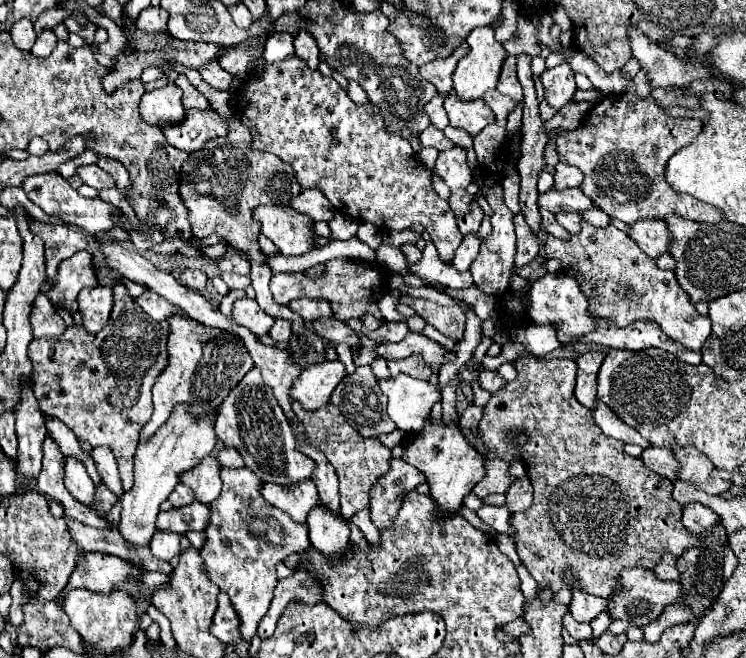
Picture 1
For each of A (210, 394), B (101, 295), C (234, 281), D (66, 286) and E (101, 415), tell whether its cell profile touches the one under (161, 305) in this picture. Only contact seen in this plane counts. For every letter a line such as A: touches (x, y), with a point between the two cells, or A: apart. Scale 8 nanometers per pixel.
A: touches (173, 314)
B: apart
C: apart
D: apart
E: touches (145, 312)

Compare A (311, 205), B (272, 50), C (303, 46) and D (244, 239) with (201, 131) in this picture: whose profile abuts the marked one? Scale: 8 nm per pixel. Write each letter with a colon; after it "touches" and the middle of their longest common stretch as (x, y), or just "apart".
A: apart
B: apart
C: apart
D: touches (213, 138)

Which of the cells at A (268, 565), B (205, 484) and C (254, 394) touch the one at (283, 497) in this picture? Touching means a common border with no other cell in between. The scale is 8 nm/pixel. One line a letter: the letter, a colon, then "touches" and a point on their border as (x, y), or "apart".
A: touches (277, 506)
B: apart
C: touches (283, 484)

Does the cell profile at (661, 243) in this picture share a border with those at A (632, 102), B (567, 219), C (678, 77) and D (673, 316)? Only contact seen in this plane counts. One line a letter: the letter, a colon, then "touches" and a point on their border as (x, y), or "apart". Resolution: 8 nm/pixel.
A: touches (645, 218)
B: apart
C: apart
D: touches (639, 247)

